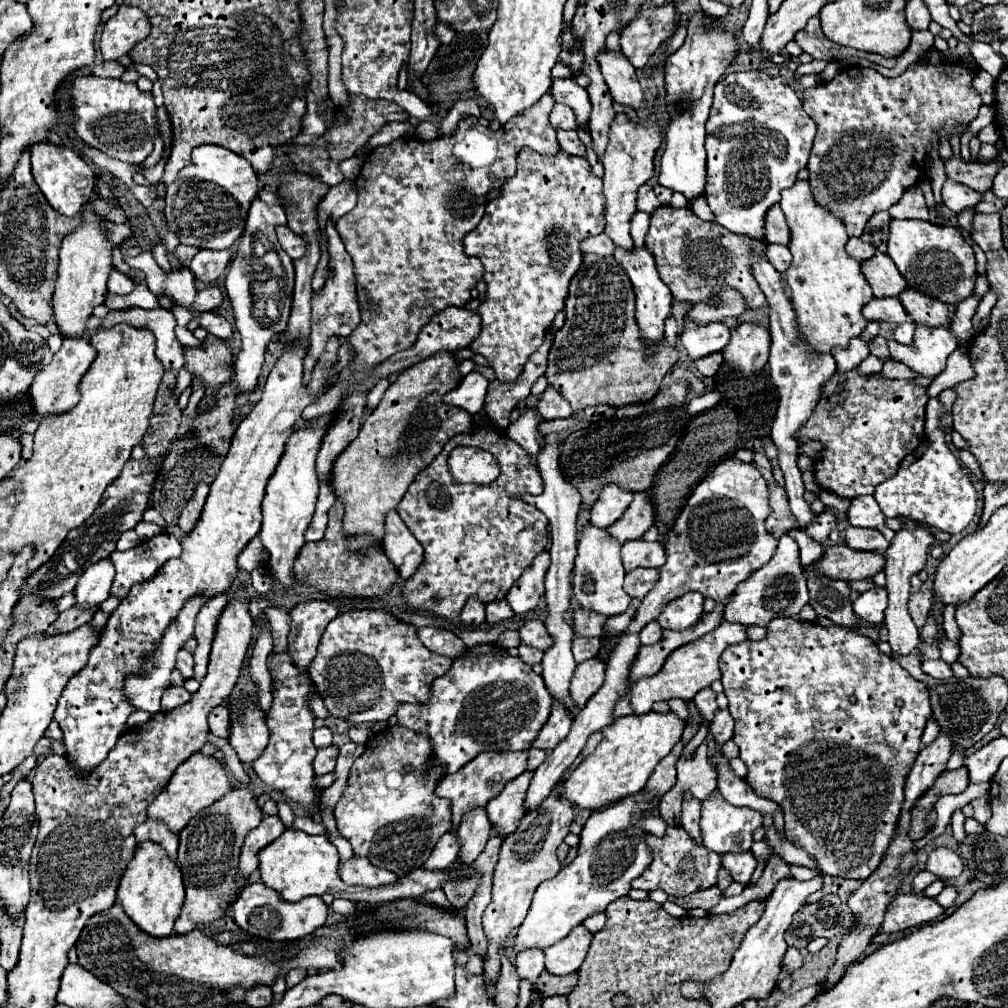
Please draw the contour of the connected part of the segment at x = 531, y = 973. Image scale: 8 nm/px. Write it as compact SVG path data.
M542 948L522 950L516 958L516 970L518 970L520 978L534 982L544 970L544 950Z

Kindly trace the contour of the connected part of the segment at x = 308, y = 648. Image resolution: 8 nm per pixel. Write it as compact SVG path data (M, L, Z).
M308 600L290 610L292 630L288 636L288 652L300 670L308 670L316 656L316 646L330 620L338 616L338 608L328 600Z

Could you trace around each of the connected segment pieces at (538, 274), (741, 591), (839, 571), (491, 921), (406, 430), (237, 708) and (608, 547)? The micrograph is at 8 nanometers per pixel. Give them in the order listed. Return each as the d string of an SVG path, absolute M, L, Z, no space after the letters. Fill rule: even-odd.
M522 148L516 176L506 180L500 198L488 202L486 216L478 228L466 234L464 252L482 260L486 268L484 280L488 282L486 302L478 308L482 332L470 344L470 350L490 360L500 382L510 382L520 376L526 360L542 344L556 314L564 308L570 278L576 274L582 262L580 242L604 232L604 204L602 180L594 176L588 160L570 156L566 152L560 152L560 156L542 156L530 148Z
M782 536L772 560L764 564L758 572L754 572L748 580L738 584L732 602L724 608L724 620L738 622L742 626L752 626L752 624L766 626L774 618L798 616L802 606L808 604L806 576L798 556L800 556L798 544L790 536Z
M834 544L824 550L816 568L820 576L832 580L864 580L884 568L884 556L878 556L876 552L854 552L846 544Z
M560 784L554 786L552 794L546 798L546 802L542 802L538 810L526 814L520 820L516 832L512 832L504 840L500 850L500 860L494 870L492 902L488 904L484 912L484 932L488 936L488 950L484 958L484 978L486 978L486 994L490 1000L494 1000L496 996L494 984L498 982L500 966L502 966L500 950L508 946L508 936L514 932L514 928L518 928L524 922L536 888L544 880L554 878L558 870L562 868L562 864L556 858L556 848L562 844L562 840L570 832L570 824L574 822L574 808L568 800L562 800L558 796L558 790L560 790Z
M438 352L400 372L384 392L380 406L364 420L358 440L338 456L334 492L346 502L344 532L348 536L374 534L382 540L384 518L400 504L414 476L440 454L452 436L470 432L470 414L444 402L444 394L462 380L458 364L452 352Z
M258 702L232 704L230 716L232 716L230 744L236 750L240 762L252 764L268 744L266 716Z
M594 524L582 526L578 536L578 554L574 562L574 582L572 582L574 596L582 608L594 610L604 616L616 616L628 608L630 596L622 588L624 568L620 560L620 546L622 544L614 540L606 530Z

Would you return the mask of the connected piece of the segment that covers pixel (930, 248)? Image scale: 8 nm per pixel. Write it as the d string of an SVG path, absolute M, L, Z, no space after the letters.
M892 220L888 256L894 260L908 286L938 298L946 304L956 304L968 298L976 282L976 258L974 250L964 242L960 230L948 226L936 226L922 220Z

